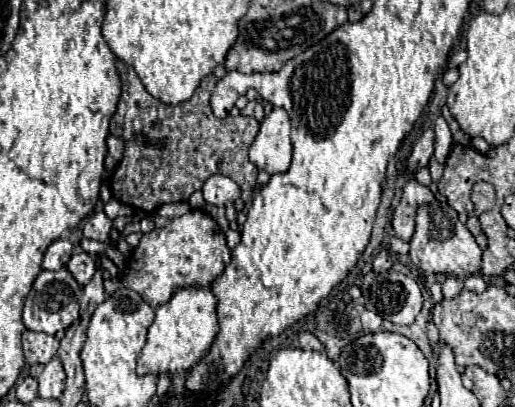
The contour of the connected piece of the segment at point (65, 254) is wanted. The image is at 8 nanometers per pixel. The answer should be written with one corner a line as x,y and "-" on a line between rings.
59,239
55,243
49,245
49,249
45,251
43,257
43,269
51,269
51,271
59,271
61,267
67,265
67,261
73,255
73,245
67,239

